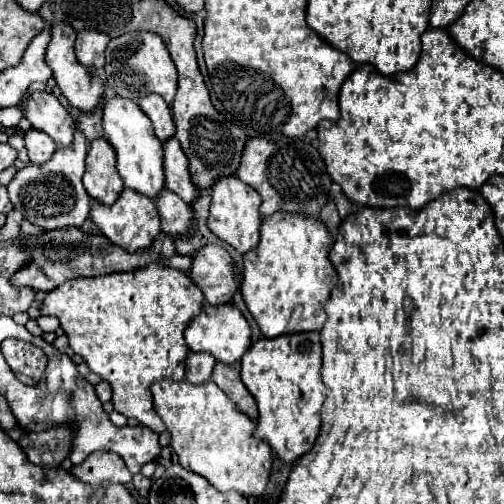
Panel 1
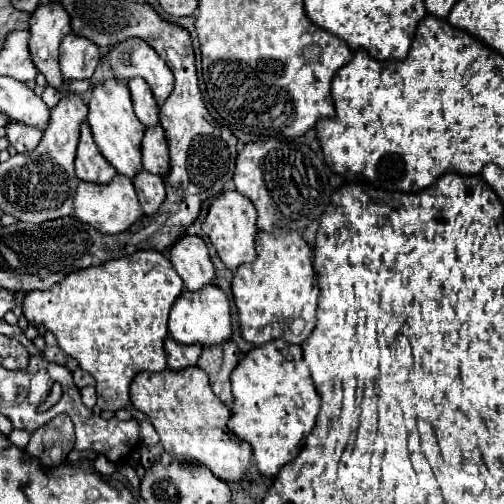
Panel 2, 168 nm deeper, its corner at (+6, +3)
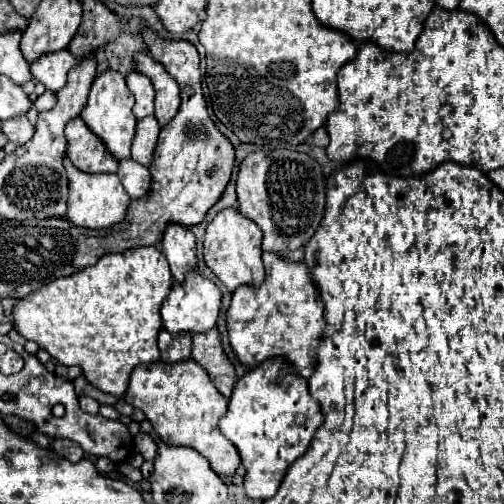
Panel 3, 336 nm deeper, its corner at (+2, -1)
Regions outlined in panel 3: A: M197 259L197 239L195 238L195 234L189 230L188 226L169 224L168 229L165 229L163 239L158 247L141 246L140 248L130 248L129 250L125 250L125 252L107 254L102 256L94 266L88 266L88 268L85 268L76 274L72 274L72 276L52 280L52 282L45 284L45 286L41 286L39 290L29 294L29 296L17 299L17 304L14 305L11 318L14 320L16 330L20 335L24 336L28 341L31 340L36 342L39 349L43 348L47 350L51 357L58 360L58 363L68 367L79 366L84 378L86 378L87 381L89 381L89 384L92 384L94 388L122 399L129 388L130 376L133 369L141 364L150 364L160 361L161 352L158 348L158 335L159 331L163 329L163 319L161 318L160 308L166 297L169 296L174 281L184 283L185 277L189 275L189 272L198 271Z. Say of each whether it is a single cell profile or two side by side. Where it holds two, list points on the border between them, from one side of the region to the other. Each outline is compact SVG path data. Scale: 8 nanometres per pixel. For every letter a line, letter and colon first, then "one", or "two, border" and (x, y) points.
A: two, border (159, 246), (167, 263), (174, 280)

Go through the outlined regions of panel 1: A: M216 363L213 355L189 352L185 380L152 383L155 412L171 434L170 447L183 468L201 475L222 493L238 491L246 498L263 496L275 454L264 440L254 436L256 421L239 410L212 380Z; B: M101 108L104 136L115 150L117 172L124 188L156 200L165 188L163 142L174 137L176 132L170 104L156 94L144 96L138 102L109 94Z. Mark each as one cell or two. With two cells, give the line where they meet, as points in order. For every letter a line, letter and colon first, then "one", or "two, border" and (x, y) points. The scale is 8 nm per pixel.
A: two, border (185, 380), (194, 384), (211, 380)
B: two, border (138, 102), (138, 106), (150, 120), (154, 134), (162, 142)

